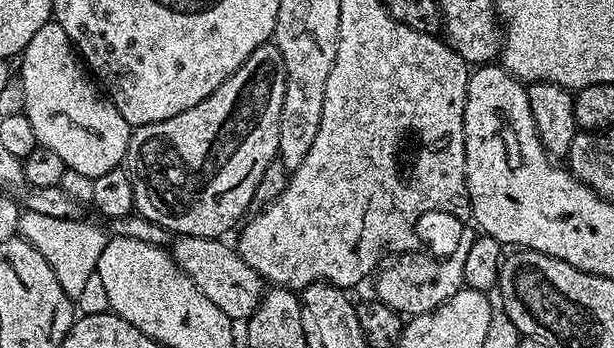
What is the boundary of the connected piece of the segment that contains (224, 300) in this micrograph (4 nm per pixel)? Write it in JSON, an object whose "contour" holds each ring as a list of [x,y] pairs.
{"contour":[[[179,236],[176,244],[170,245],[169,251],[175,258],[175,264],[189,278],[193,278],[193,286],[217,306],[233,322],[246,321],[248,316],[253,315],[263,301],[265,281],[262,276],[253,270],[243,259],[238,251],[231,248],[222,239],[201,238],[200,236]]]}

